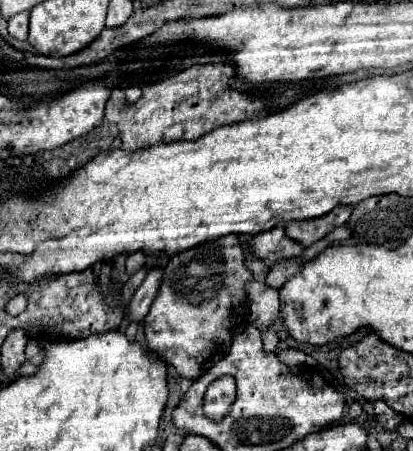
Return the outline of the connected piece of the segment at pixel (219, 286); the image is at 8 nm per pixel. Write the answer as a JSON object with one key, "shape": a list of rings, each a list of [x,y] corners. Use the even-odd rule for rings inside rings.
{"shape":[[[225,235],[171,257],[163,269],[157,297],[143,319],[149,351],[163,357],[187,379],[203,375],[229,351],[233,331],[239,329],[239,323],[231,323],[231,311],[243,301],[245,283],[251,279],[237,235]]]}

